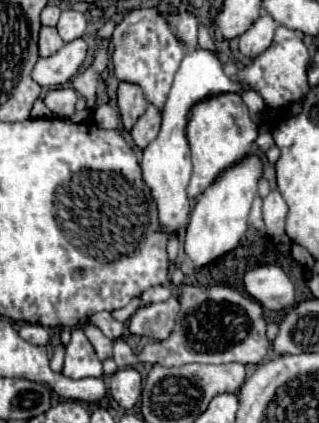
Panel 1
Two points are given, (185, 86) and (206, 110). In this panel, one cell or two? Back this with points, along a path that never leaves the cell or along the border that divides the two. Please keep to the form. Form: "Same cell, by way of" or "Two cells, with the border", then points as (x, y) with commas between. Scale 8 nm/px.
Two cells, with the border (186, 129), (189, 124), (190, 112), (197, 103), (201, 103), (205, 99), (211, 99), (211, 97), (217, 97), (217, 95), (229, 94)

